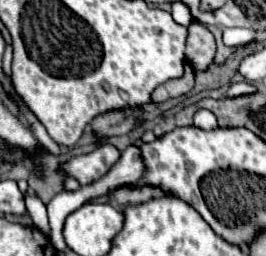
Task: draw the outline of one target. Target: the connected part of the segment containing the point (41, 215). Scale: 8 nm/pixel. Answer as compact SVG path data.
M25 194L25 204L27 204L27 212L29 212L33 224L35 224L45 236L49 236L49 218L47 218L47 212L45 212L45 204L43 204L39 198L29 196L29 194Z

